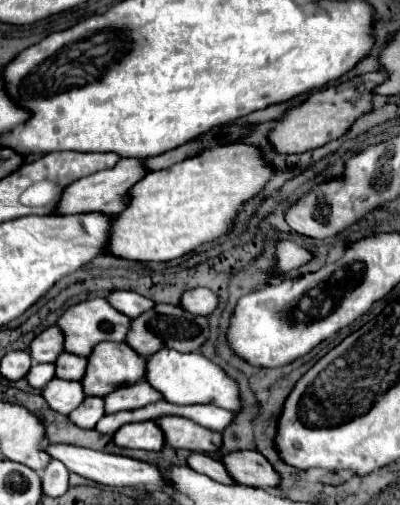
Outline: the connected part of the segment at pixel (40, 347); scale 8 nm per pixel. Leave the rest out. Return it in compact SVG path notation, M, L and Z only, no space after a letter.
M57 327L45 329L29 345L33 363L55 363L59 353L63 353L63 335Z

